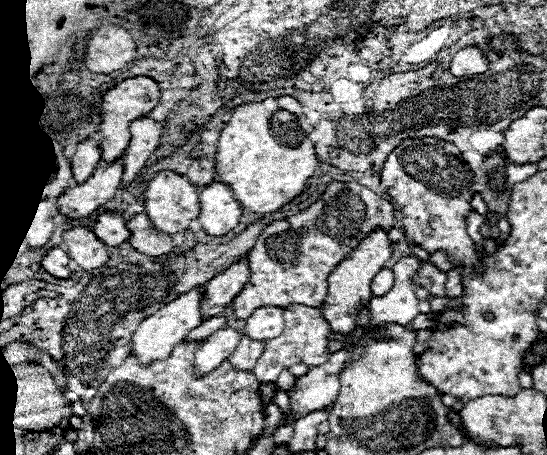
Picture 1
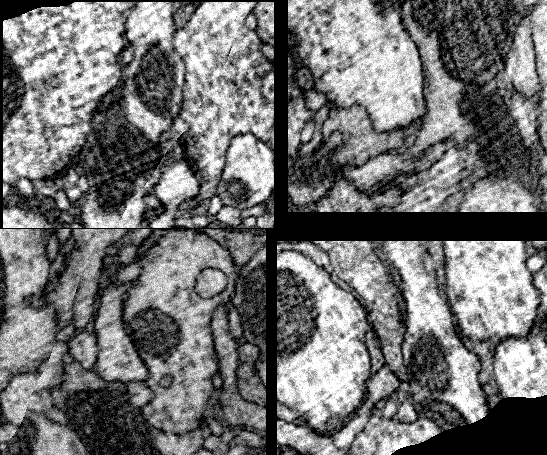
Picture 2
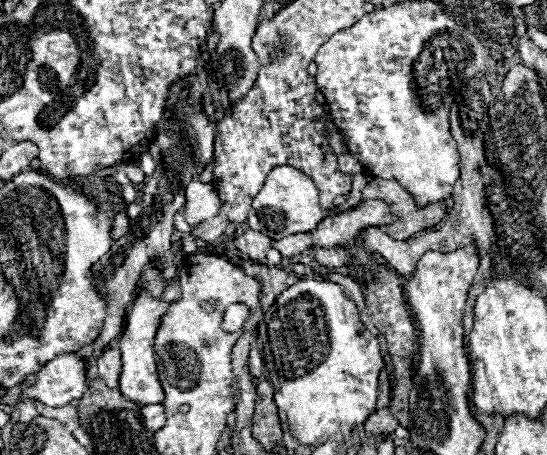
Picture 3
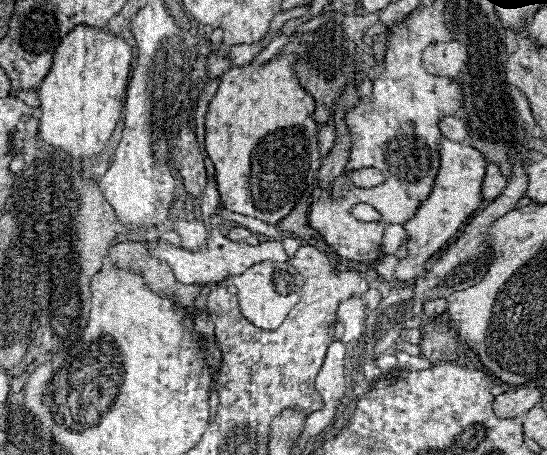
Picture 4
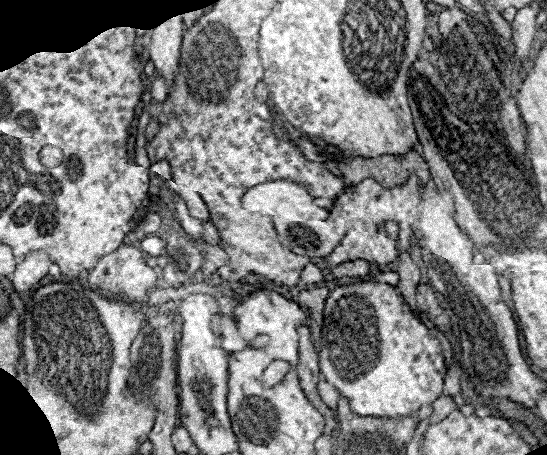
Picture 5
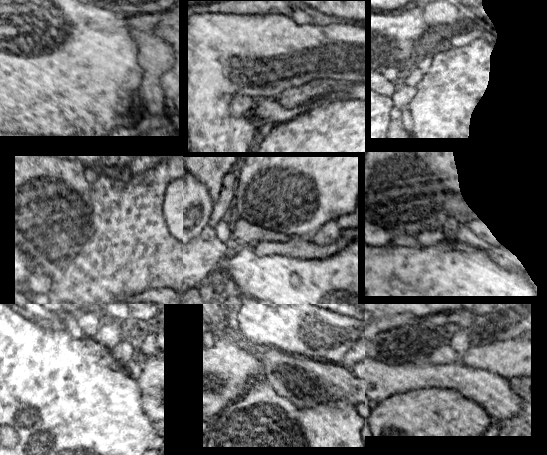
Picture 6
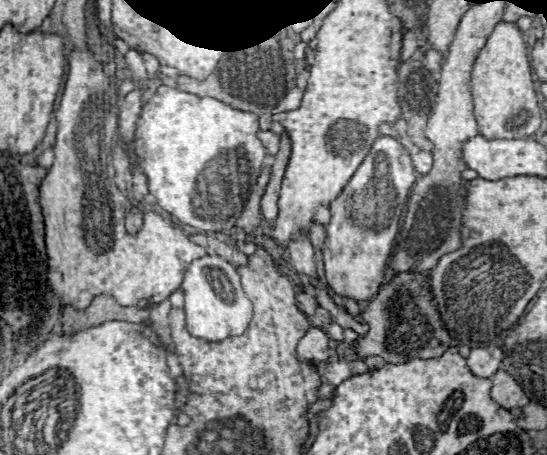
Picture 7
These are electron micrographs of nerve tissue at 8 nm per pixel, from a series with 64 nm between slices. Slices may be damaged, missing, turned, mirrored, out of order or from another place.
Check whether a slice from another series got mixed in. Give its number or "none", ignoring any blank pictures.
1

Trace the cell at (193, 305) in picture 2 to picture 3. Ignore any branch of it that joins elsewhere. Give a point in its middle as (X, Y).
(190, 373)

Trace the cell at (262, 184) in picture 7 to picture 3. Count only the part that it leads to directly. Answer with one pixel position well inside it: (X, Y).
(272, 280)

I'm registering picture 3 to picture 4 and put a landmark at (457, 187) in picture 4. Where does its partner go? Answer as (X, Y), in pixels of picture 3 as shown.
(138, 355)

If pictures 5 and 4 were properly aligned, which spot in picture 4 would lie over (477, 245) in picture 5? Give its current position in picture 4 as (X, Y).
(98, 170)

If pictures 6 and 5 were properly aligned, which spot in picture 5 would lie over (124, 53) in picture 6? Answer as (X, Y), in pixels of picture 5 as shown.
(380, 141)

